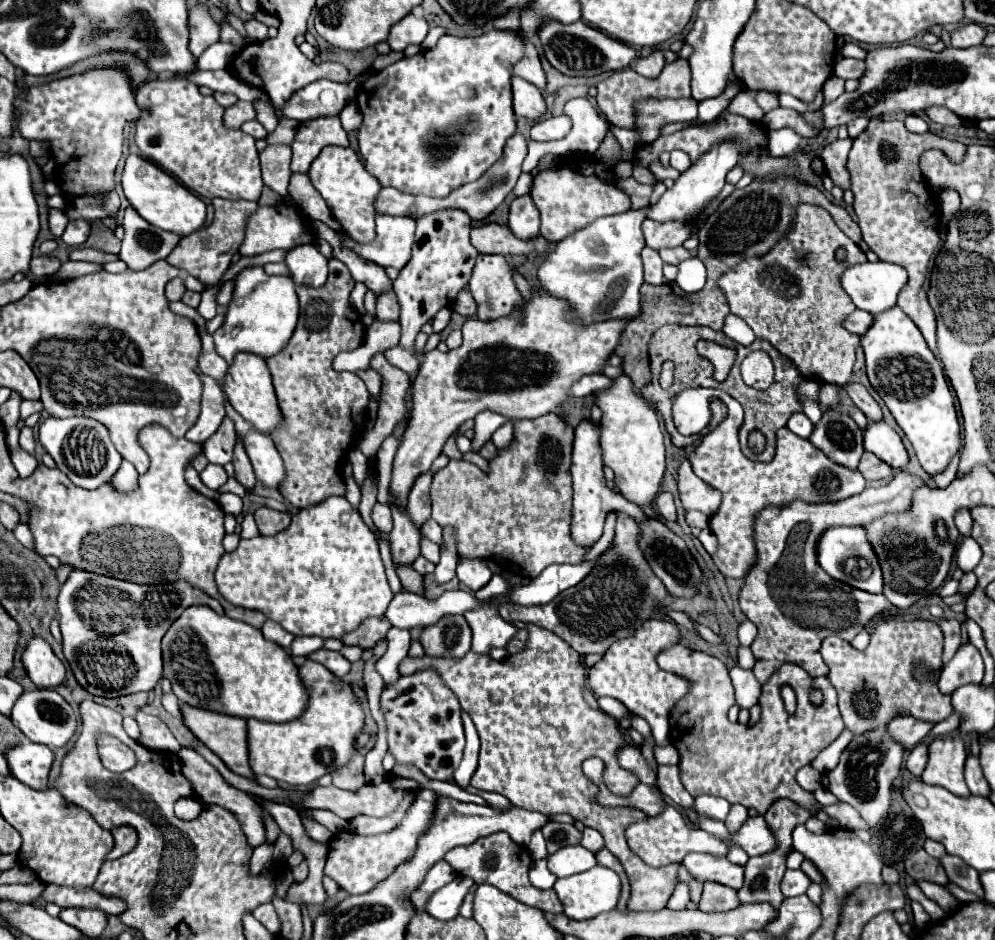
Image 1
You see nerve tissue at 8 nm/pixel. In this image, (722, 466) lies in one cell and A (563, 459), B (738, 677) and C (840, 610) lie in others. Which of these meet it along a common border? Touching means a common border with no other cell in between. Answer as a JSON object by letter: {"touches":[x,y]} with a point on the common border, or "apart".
{"A":"apart","B":"apart","C":{"touches":[787,505]}}

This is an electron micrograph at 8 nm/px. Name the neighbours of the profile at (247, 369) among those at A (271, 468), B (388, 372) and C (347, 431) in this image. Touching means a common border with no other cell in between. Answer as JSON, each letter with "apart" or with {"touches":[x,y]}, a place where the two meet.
{"A":{"touches":[243,417]},"B":"apart","C":{"touches":[277,397]}}

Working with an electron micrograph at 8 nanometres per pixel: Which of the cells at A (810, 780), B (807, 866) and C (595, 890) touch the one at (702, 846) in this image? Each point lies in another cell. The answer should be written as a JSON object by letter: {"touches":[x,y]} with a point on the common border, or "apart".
{"A":"apart","B":"apart","C":"apart"}

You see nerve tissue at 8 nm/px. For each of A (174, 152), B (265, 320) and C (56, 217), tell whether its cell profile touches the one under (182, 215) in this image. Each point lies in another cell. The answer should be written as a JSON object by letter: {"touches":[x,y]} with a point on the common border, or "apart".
{"A":{"touches":[174,177]},"B":"apart","C":"apart"}

